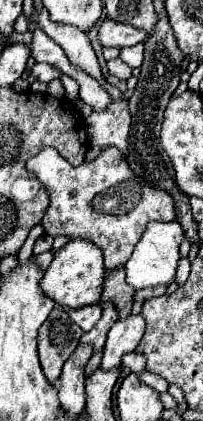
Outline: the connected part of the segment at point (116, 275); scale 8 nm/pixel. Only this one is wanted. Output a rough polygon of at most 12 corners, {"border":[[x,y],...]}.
{"border":[[125,266],[105,278],[103,300],[113,300],[119,318],[131,314],[133,294],[125,282]]}

